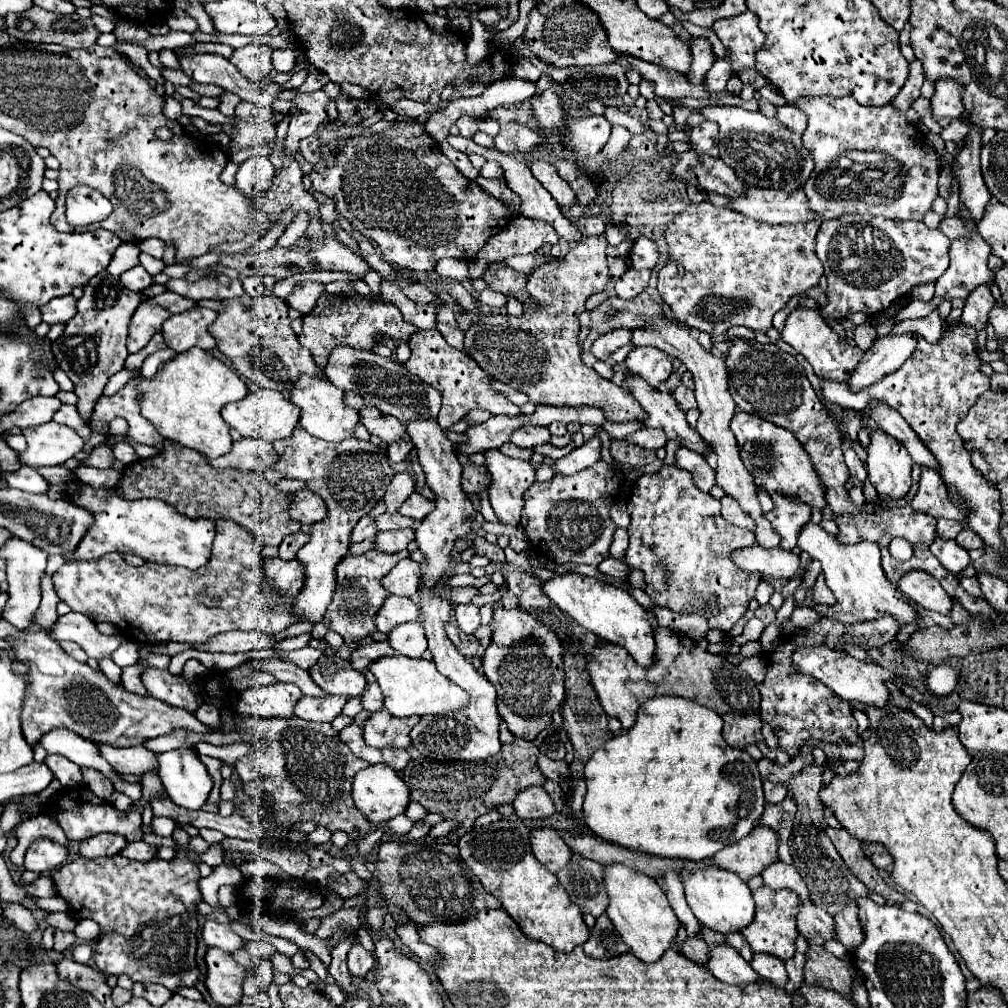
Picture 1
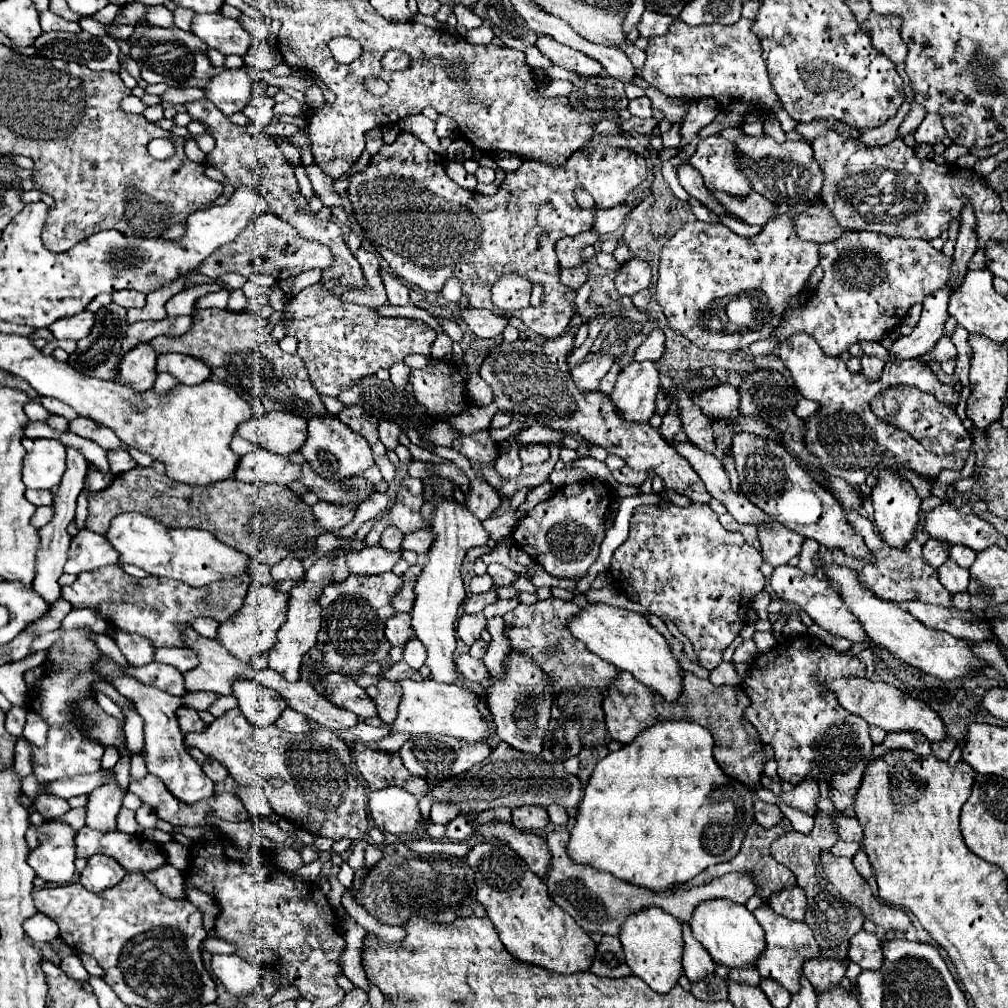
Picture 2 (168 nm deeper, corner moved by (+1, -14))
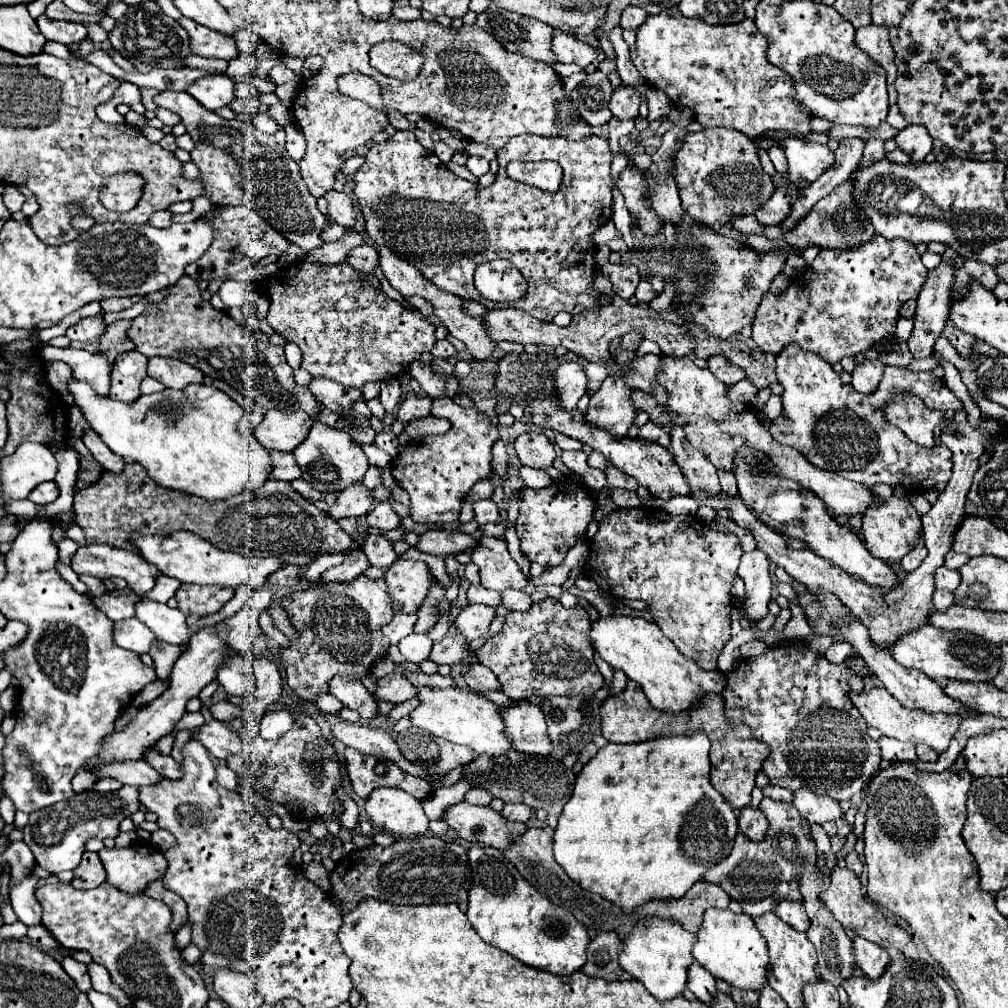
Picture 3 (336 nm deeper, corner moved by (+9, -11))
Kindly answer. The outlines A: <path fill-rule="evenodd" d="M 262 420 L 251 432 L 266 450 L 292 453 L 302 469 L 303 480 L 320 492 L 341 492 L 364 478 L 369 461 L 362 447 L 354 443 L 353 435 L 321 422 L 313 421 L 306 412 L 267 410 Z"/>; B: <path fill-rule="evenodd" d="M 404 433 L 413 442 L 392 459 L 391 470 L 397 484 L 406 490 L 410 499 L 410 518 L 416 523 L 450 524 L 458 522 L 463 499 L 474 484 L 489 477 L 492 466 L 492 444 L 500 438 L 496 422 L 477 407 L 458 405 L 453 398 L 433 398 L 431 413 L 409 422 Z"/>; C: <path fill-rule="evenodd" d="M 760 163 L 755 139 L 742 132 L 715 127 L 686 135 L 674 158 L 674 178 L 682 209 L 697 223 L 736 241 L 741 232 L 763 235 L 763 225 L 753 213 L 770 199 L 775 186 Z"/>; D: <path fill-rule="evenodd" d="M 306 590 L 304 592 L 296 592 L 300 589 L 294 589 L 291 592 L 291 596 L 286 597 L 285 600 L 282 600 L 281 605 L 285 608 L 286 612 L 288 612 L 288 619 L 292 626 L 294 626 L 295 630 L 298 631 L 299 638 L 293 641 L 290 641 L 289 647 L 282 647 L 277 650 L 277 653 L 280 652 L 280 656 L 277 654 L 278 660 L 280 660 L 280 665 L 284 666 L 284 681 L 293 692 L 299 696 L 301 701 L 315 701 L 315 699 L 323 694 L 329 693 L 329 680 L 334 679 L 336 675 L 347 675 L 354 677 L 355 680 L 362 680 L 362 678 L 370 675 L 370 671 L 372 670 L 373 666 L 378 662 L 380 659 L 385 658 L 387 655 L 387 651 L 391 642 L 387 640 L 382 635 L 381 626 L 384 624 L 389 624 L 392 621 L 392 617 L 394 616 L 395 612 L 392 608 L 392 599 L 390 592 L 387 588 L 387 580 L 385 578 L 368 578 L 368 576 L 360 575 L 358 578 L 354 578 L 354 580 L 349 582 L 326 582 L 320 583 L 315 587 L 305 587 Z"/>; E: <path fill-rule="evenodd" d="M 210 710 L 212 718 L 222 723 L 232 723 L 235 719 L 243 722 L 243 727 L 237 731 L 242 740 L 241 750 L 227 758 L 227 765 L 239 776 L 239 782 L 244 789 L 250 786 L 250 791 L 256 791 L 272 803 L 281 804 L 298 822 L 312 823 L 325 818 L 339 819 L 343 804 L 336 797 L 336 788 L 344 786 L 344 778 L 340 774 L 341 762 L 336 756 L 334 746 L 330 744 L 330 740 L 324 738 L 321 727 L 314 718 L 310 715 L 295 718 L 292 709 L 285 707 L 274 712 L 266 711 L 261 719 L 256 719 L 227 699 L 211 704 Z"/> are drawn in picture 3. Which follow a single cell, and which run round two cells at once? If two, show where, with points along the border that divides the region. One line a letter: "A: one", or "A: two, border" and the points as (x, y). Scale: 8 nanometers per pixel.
A: two, border (313, 421), (305, 438), (292, 452)
B: two, border (431, 412), (444, 417), (450, 423), (449, 429), (413, 441)
C: two, border (752, 215), (736, 215), (730, 221), (730, 224), (739, 233)
D: one
E: two, border (295, 718), (291, 726), (275, 740), (265, 739), (258, 733), (259, 719)

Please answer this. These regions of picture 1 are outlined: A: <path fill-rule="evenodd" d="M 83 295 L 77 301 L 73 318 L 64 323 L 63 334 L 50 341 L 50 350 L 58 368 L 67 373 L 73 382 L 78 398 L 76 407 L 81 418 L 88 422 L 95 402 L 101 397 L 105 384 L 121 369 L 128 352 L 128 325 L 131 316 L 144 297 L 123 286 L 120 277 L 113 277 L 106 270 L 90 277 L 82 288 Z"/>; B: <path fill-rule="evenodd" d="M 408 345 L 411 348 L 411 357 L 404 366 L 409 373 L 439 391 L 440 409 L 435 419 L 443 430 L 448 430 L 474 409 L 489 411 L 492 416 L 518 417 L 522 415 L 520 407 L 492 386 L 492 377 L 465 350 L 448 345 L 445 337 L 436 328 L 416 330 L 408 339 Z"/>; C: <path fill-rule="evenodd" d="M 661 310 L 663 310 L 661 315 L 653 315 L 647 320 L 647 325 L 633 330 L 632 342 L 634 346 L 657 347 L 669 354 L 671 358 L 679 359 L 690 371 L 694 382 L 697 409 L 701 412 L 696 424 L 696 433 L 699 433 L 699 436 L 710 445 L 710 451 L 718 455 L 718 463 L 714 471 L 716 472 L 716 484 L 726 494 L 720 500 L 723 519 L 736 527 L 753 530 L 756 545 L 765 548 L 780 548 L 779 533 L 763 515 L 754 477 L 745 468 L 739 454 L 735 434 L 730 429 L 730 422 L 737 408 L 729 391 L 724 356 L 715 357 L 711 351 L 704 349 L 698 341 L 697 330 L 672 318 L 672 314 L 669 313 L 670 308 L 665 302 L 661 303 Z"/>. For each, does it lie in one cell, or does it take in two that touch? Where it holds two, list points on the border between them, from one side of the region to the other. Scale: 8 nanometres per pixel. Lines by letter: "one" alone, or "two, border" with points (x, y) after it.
A: one
B: one
C: two, border (726, 495), (730, 496), (751, 518), (754, 523), (753, 530)

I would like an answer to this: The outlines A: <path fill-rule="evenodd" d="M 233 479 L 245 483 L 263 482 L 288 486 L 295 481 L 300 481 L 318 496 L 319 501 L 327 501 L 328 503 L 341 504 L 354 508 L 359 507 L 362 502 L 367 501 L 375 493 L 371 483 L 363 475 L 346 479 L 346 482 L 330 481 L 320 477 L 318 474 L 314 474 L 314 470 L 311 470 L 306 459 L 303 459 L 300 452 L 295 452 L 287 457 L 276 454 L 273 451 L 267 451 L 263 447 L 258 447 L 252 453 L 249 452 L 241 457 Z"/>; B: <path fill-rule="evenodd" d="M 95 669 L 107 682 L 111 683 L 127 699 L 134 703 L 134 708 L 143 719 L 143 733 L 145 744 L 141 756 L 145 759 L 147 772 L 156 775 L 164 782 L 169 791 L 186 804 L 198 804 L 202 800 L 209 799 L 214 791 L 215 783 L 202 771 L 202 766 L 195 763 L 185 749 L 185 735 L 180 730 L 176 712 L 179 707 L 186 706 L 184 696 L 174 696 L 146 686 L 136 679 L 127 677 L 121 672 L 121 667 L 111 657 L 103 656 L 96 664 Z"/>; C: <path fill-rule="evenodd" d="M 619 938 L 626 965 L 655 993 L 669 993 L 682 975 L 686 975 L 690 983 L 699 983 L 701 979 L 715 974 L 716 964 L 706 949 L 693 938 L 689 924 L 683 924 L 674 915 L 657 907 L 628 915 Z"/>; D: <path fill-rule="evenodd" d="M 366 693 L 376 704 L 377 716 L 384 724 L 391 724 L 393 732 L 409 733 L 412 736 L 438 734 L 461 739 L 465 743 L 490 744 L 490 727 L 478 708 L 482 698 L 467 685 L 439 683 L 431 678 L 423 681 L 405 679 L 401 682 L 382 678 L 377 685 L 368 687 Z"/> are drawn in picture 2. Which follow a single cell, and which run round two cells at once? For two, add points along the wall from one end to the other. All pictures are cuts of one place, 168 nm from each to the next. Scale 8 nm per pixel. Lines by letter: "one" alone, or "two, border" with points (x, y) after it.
A: two, border (288, 457), (291, 457), (301, 465), (299, 480)
B: one
C: two, border (683, 924), (683, 949), (683, 974)
D: two, border (401, 682), (400, 688), (402, 693), (397, 706), (397, 714), (392, 723)

